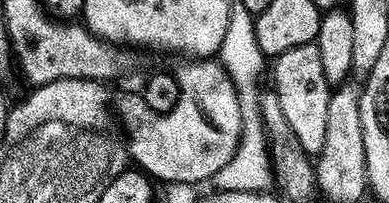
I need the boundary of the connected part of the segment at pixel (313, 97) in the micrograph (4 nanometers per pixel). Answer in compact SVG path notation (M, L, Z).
M314 43L294 46L273 58L272 65L272 91L280 99L280 107L283 108L296 139L300 139L300 147L304 147L307 155L317 155L324 147L324 131L328 128L328 103L332 92L332 86L324 79L318 46Z

